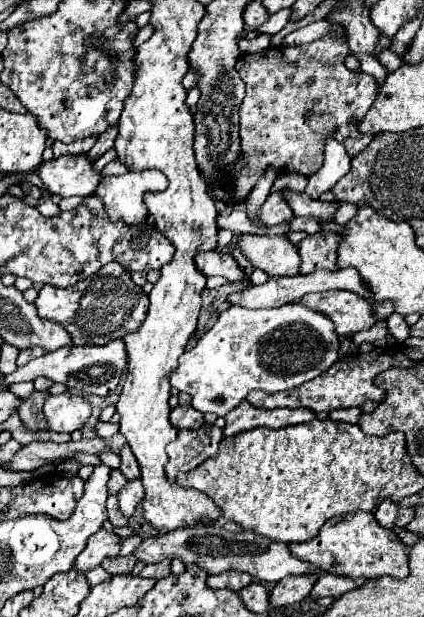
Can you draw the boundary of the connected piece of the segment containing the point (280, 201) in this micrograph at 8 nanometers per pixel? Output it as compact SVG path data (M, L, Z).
M276 190L268 196L268 200L264 202L262 210L260 210L260 218L266 226L276 226L282 222L288 222L292 218L292 208L288 206L288 202L282 196L282 190Z

